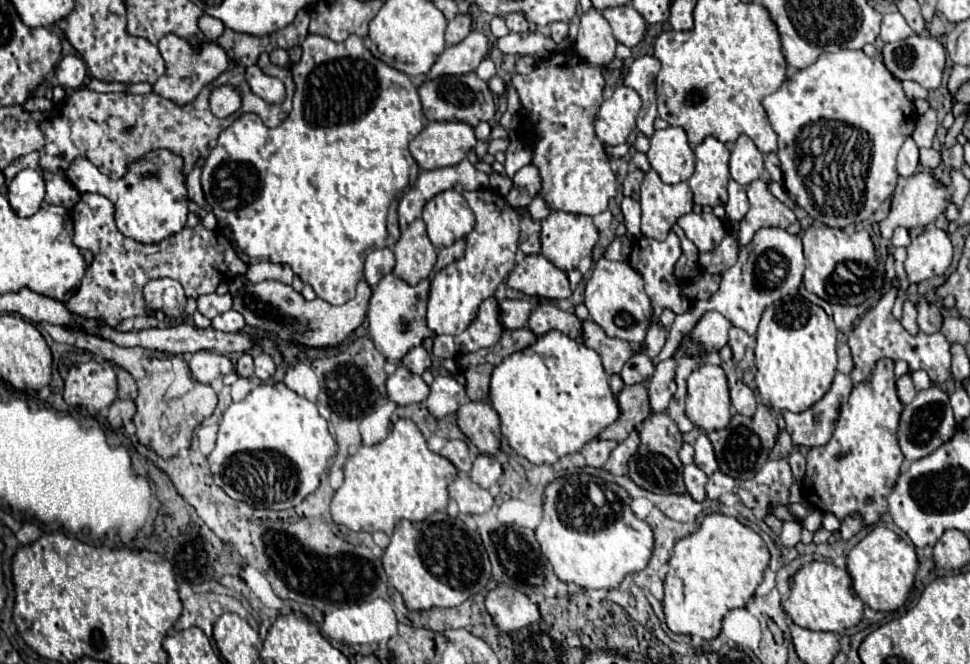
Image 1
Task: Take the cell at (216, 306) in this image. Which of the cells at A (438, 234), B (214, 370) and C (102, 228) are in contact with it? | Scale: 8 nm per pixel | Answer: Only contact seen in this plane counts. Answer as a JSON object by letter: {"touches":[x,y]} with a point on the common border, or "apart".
{"A":"apart","B":"apart","C":{"touches":[205,294]}}

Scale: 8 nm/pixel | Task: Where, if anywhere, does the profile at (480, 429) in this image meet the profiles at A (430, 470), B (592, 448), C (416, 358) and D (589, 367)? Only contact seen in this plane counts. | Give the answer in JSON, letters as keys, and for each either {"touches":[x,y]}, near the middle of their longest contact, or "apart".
{"A":"apart","B":"apart","C":"apart","D":{"touches":[497,413]}}

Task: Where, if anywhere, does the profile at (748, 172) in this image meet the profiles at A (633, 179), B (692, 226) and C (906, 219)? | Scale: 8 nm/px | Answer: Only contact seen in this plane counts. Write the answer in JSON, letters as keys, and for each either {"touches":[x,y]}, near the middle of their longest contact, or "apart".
{"A":"apart","B":"apart","C":"apart"}

